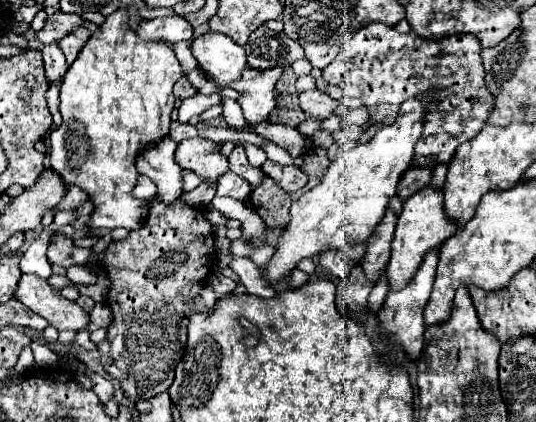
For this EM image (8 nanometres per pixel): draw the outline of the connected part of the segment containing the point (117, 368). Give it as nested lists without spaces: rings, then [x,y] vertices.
[[[180,198],[172,206],[164,206],[152,200],[148,224],[132,230],[126,240],[112,242],[98,258],[104,270],[116,280],[116,290],[110,290],[104,300],[112,310],[112,322],[108,326],[112,364],[104,366],[104,370],[114,380],[118,380],[130,402],[150,400],[156,394],[166,392],[174,380],[174,368],[186,350],[186,328],[190,316],[194,312],[208,312],[218,300],[216,294],[204,284],[210,266],[214,266],[216,260],[212,224],[206,218],[206,210],[190,208]]]

